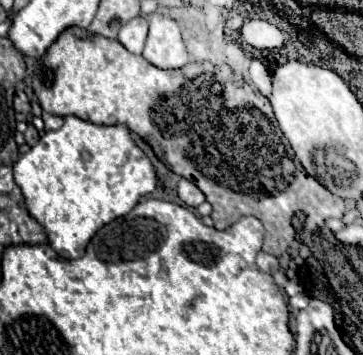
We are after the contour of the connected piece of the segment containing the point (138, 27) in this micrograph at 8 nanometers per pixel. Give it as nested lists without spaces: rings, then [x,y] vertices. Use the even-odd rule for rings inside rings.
[[[137,16],[131,22],[123,24],[119,30],[119,42],[131,52],[131,54],[141,54],[143,44],[147,38],[147,20]]]

